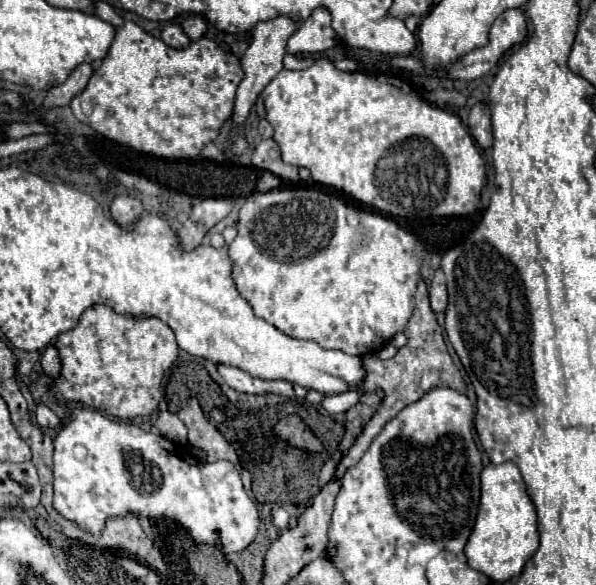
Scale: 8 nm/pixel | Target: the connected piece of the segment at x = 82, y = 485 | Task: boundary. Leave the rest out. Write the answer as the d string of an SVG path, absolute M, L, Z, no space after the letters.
M74 409L70 423L66 423L58 431L58 435L54 439L54 507L58 509L58 513L62 517L66 517L66 519L70 519L70 521L74 521L78 525L82 525L82 529L86 529L86 531L90 531L94 535L98 535L104 529L106 517L122 515L122 513L128 513L128 511L134 513L134 515L146 515L146 517L152 517L152 519L154 517L168 517L168 519L178 521L182 527L186 527L190 531L190 535L194 537L196 543L218 543L224 553L236 553L236 551L246 549L254 541L254 537L258 533L258 525L260 525L256 503L244 491L240 475L238 475L238 471L234 469L234 465L230 461L214 461L214 463L202 463L200 465L200 461L196 461L188 453L184 453L180 449L168 447L168 439L164 439L162 435L154 435L154 433L142 431L140 427L136 427L132 423L122 423L122 421L108 419L108 417L100 415L98 411L90 411L90 409Z

